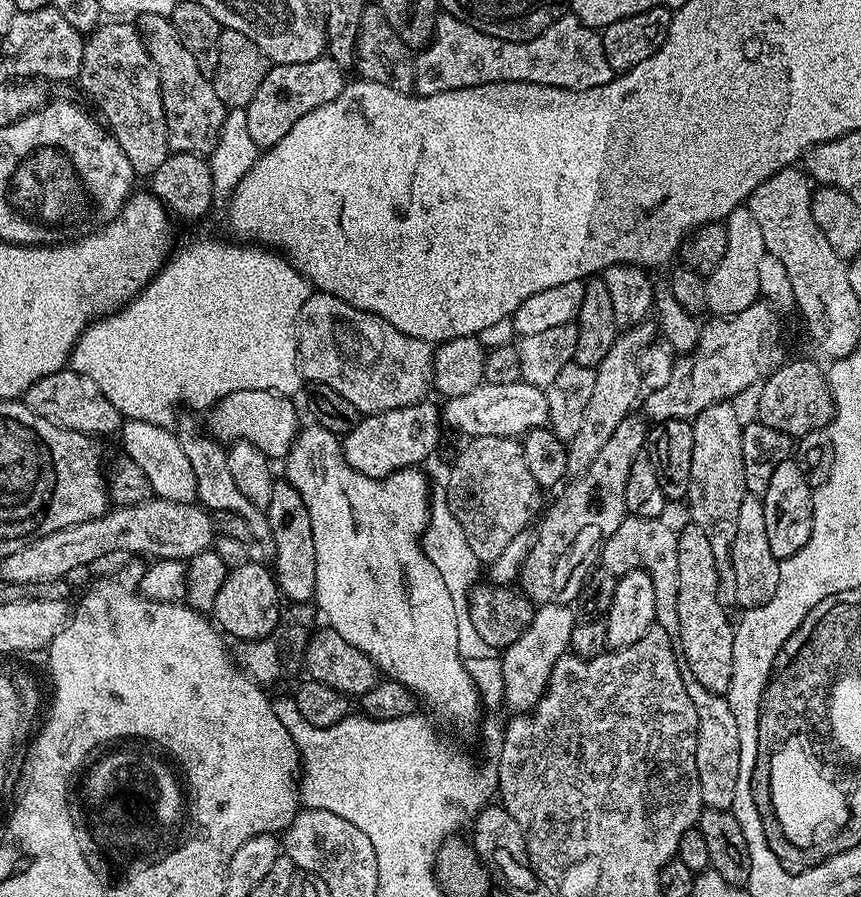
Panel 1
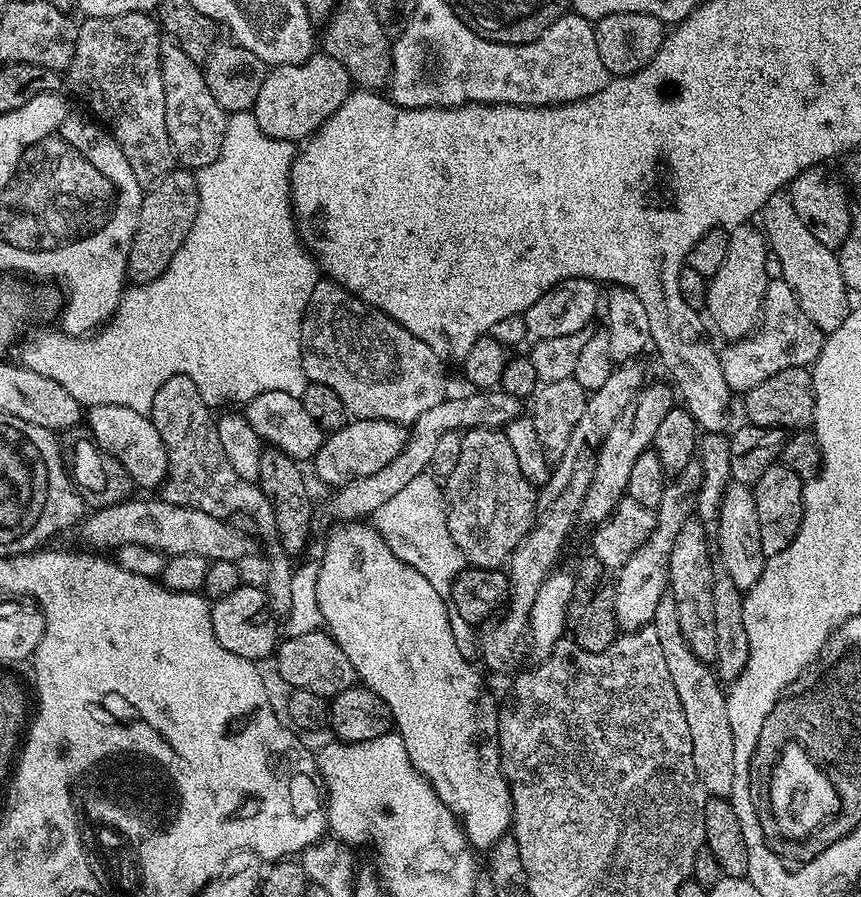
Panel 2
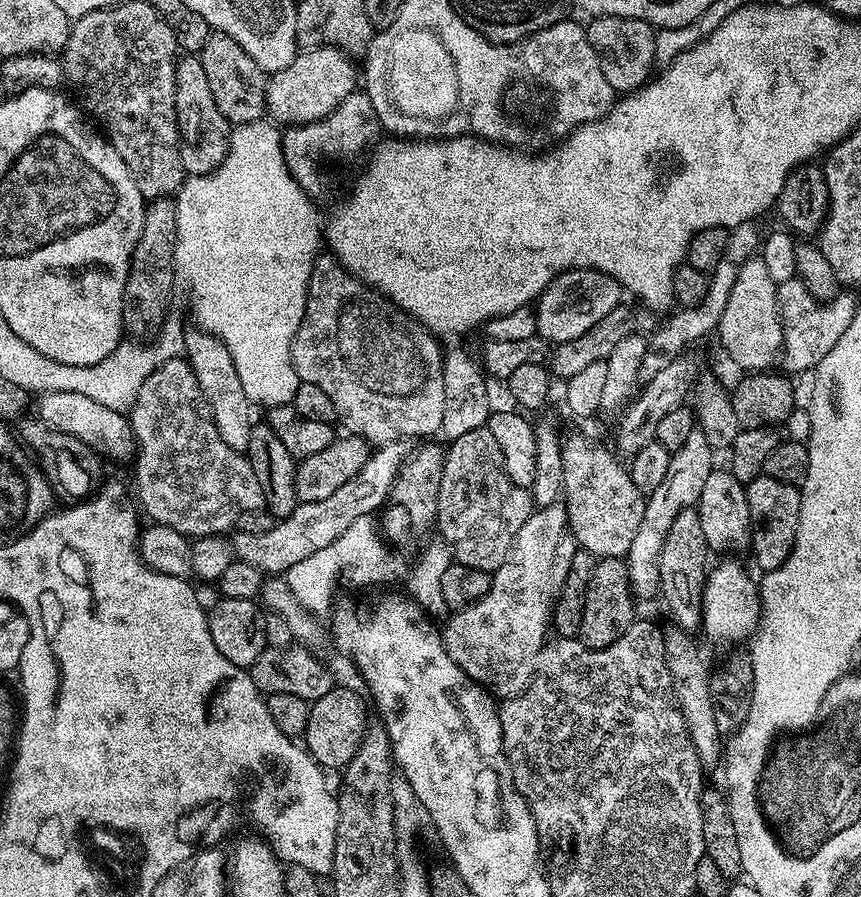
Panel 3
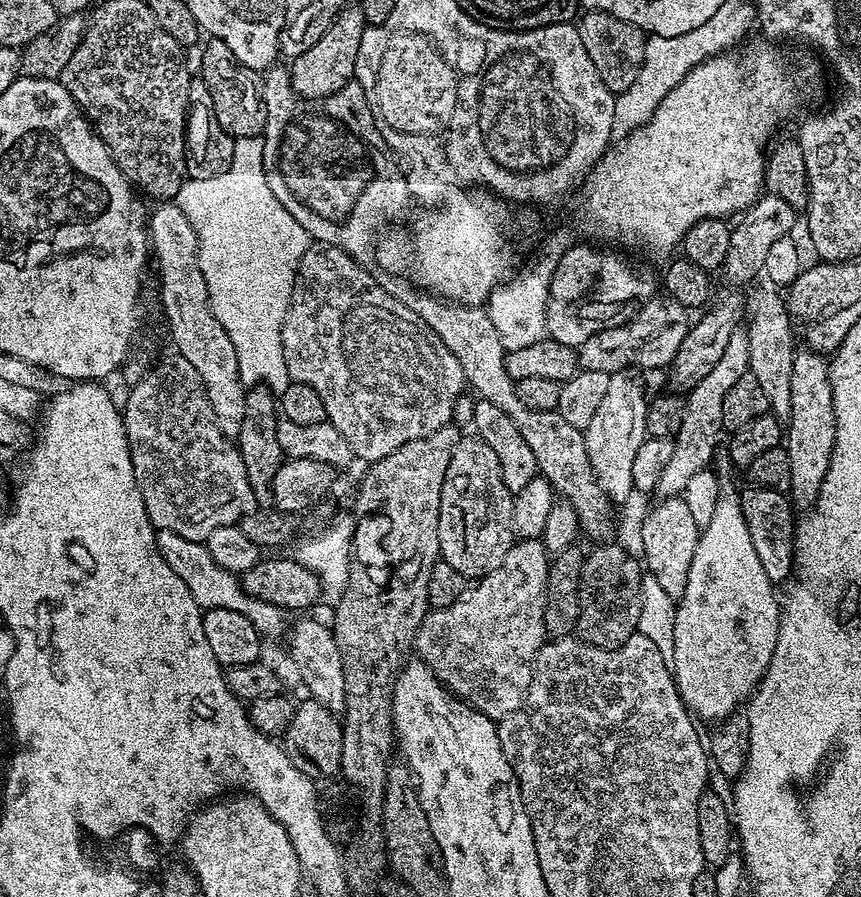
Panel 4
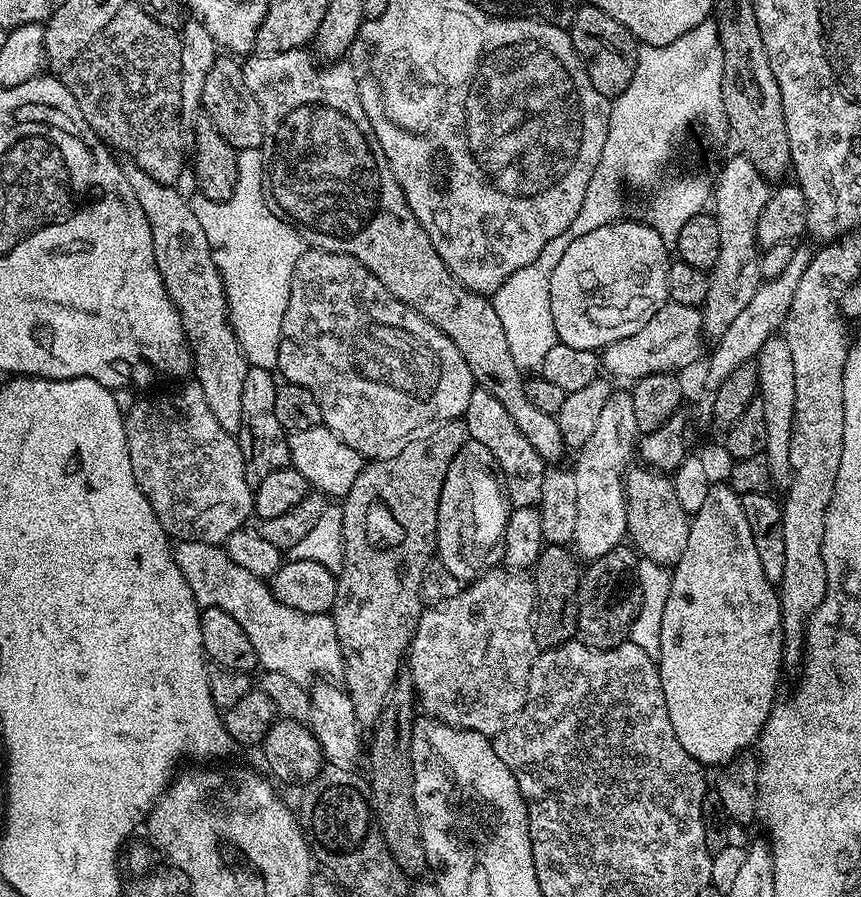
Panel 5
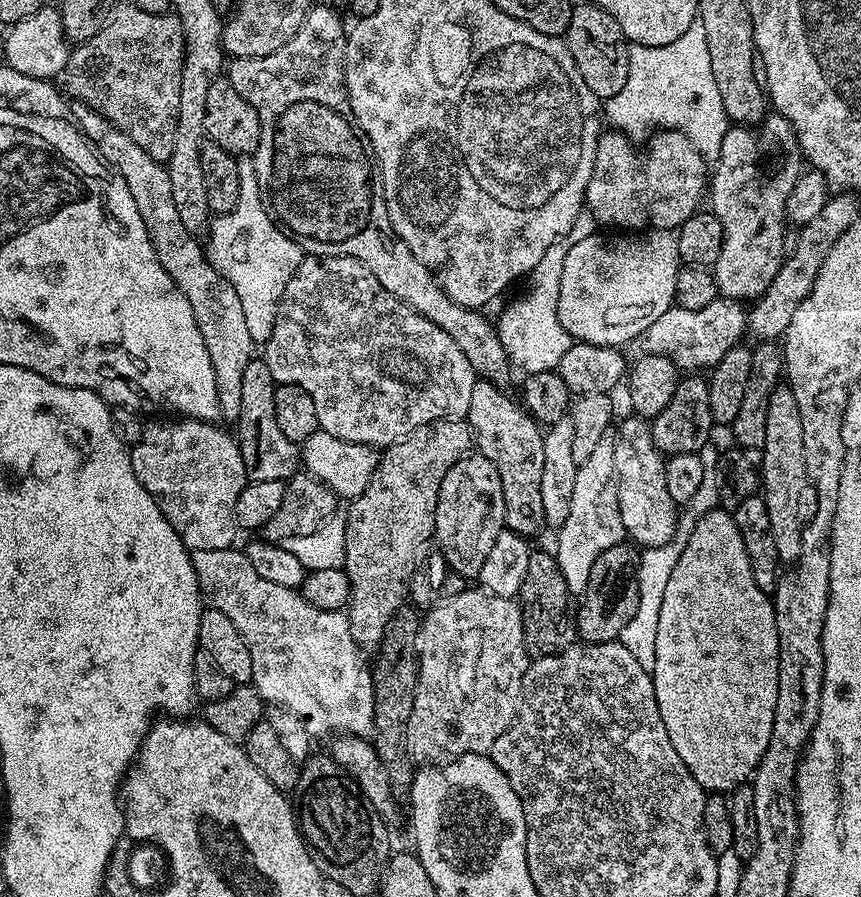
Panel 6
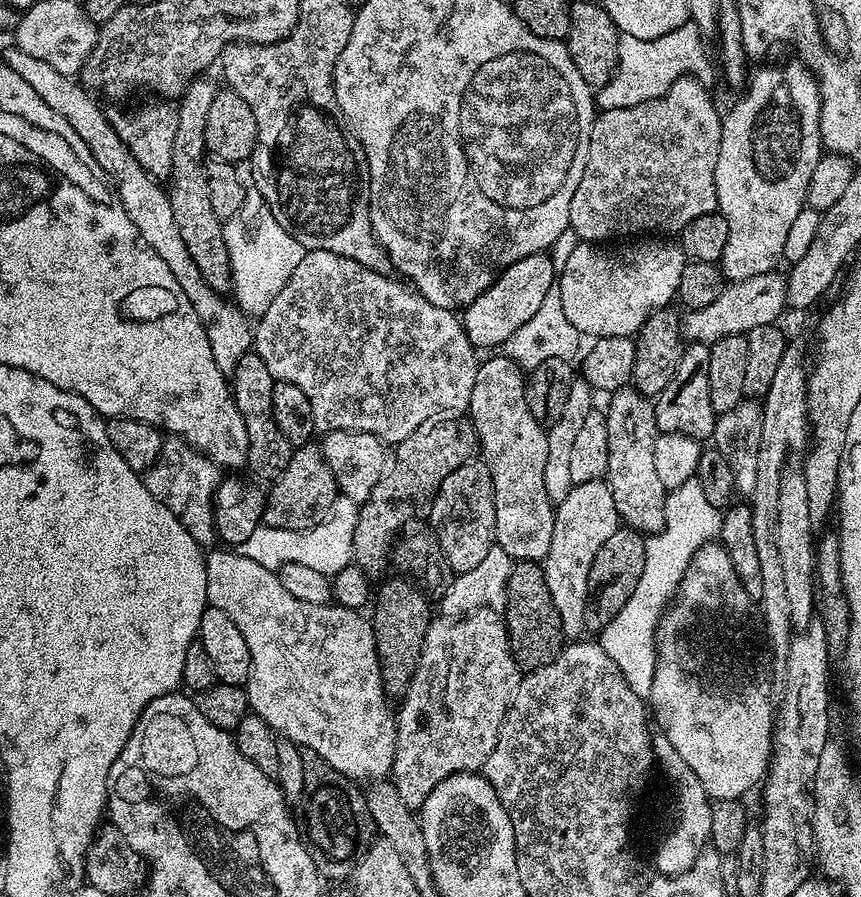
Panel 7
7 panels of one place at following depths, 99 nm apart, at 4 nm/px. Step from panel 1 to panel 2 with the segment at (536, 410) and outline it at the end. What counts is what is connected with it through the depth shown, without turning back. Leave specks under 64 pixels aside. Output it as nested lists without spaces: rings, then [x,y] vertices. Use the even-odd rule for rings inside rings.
[[[476,390],[471,394],[473,396],[460,396],[457,400],[445,398],[438,406],[430,406],[426,414],[419,416],[410,425],[408,440],[404,443],[404,449],[400,451],[398,458],[394,458],[394,462],[382,466],[378,474],[354,478],[354,482],[339,489],[332,500],[332,508],[340,515],[339,519],[344,522],[356,522],[361,518],[371,517],[372,513],[378,510],[378,506],[383,506],[389,498],[394,498],[398,490],[403,490],[412,479],[418,478],[418,474],[426,471],[428,460],[434,458],[434,445],[441,440],[442,434],[469,428],[500,430],[515,416],[521,415],[521,401],[502,390]]]

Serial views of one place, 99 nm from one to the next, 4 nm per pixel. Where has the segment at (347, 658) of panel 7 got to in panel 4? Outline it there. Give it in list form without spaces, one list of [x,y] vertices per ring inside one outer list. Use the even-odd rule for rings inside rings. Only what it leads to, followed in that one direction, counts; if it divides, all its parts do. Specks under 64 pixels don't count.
[[[174,530],[157,531],[156,541],[162,558],[166,558],[166,566],[170,566],[170,570],[174,570],[178,578],[182,578],[182,582],[190,589],[190,595],[194,598],[194,602],[198,602],[200,609],[238,610],[238,614],[246,614],[246,618],[254,622],[261,637],[280,638],[285,635],[285,609],[270,606],[270,602],[262,602],[258,598],[250,598],[250,594],[246,594],[246,590],[240,584],[240,576],[230,570],[222,570],[222,566],[218,566],[214,558],[210,558],[207,543],[182,538],[182,534],[174,534]]]

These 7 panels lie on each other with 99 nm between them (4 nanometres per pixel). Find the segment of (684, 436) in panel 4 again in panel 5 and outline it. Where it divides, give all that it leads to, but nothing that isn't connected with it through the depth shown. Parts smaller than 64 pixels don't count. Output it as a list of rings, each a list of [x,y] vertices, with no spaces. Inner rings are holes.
[[[800,248],[789,258],[788,265],[773,280],[765,279],[760,283],[754,298],[750,298],[750,303],[740,311],[738,318],[730,322],[726,334],[722,334],[715,341],[716,349],[708,360],[709,389],[714,390],[719,384],[726,382],[726,378],[730,378],[730,374],[734,374],[738,366],[755,361],[769,338],[783,329],[784,319],[790,310],[790,302],[794,302],[794,290],[798,290],[798,281],[802,279],[802,273],[806,271],[806,266],[811,260],[812,252]]]

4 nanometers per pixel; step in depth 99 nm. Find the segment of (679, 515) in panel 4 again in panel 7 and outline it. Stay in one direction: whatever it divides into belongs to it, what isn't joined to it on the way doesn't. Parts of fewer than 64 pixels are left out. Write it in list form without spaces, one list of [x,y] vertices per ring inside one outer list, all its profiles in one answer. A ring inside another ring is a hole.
[[[629,386],[619,388],[611,393],[612,400],[606,407],[606,430],[608,431],[608,471],[606,483],[612,489],[612,497],[616,503],[616,509],[621,521],[627,527],[643,534],[655,534],[661,532],[666,522],[666,502],[669,489],[662,486],[658,479],[658,473],[654,466],[654,442],[657,438],[656,430],[656,405],[649,397],[643,396],[637,388]]]

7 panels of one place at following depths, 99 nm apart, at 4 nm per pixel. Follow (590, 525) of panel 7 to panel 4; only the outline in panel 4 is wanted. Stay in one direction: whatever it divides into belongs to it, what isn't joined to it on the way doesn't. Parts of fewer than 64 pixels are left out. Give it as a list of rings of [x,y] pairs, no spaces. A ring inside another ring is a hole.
[[[624,368],[610,376],[610,383],[602,403],[594,413],[590,426],[583,429],[586,452],[590,458],[590,466],[596,475],[596,483],[609,501],[624,500],[633,495],[632,473],[634,457],[638,446],[648,436],[646,430],[646,410],[648,409],[649,393],[644,393],[644,380],[635,368]]]

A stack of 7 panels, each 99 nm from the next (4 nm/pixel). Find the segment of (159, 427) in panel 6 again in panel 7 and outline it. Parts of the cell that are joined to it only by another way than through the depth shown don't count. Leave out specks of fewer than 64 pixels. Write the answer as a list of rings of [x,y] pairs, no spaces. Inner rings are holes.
[[[168,438],[163,441],[160,456],[143,473],[142,479],[146,490],[186,526],[190,538],[194,538],[201,546],[217,543],[216,523],[212,513],[212,500],[216,496],[216,488],[222,479],[221,469],[213,460],[190,447],[185,440]]]

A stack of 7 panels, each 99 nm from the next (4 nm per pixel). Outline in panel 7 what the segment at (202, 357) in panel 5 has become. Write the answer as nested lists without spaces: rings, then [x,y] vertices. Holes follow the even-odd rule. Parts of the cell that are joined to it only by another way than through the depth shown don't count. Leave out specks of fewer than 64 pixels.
[[[9,46],[5,50],[2,60],[10,70],[14,70],[14,74],[18,74],[18,78],[22,78],[34,90],[34,94],[38,94],[38,98],[42,98],[42,102],[46,102],[46,106],[50,106],[50,110],[54,110],[54,114],[62,114],[62,118],[70,122],[74,134],[82,138],[86,152],[92,155],[91,163],[101,173],[116,172],[114,192],[124,205],[132,227],[138,230],[140,237],[146,238],[148,247],[156,258],[170,266],[174,278],[178,278],[178,286],[182,286],[182,290],[186,290],[186,298],[190,298],[194,314],[198,314],[204,324],[206,338],[210,338],[210,354],[214,354],[218,370],[231,374],[238,366],[242,354],[253,351],[253,325],[231,299],[214,291],[202,278],[198,266],[194,266],[194,258],[190,258],[190,250],[186,250],[186,242],[182,242],[182,234],[178,234],[178,225],[174,223],[174,210],[170,210],[167,191],[138,163],[132,151],[122,142],[122,138],[118,138],[109,115],[100,110],[96,105],[97,97],[83,84],[71,76],[58,74],[54,66],[41,62],[39,58],[34,58],[15,46]]]

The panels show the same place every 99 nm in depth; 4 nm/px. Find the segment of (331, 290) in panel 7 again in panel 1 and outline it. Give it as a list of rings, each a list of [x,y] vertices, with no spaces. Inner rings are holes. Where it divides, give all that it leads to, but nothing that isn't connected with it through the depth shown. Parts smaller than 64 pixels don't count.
[[[313,291],[312,296],[306,298],[306,302],[300,311],[300,321],[296,324],[296,355],[298,357],[298,367],[301,377],[312,384],[325,384],[326,386],[330,386],[330,390],[338,390],[338,394],[342,394],[342,398],[347,398],[354,406],[358,406],[361,414],[398,410],[411,404],[421,403],[427,397],[424,395],[430,392],[433,351],[433,345],[418,338],[410,338],[410,334],[402,334],[402,330],[390,326],[390,322],[386,322],[380,316],[375,316],[373,312],[367,312],[361,308],[350,306],[346,302],[342,302],[342,298],[334,298],[334,294],[326,294],[325,292]]]

